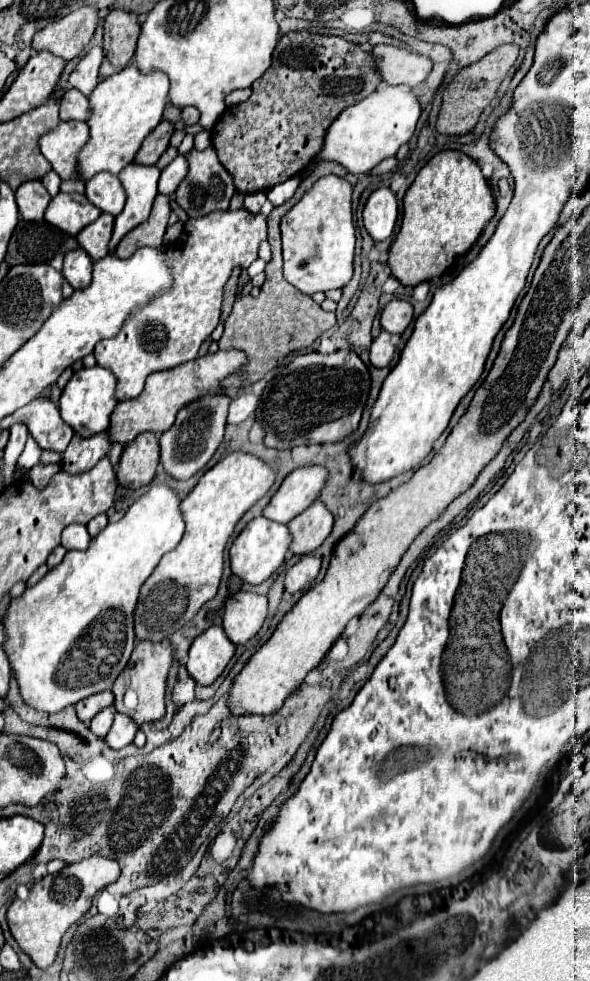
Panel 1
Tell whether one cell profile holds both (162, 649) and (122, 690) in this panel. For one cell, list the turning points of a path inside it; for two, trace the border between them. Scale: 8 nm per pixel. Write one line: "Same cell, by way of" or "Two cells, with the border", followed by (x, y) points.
Same cell, by way of (136, 675), (127, 674)

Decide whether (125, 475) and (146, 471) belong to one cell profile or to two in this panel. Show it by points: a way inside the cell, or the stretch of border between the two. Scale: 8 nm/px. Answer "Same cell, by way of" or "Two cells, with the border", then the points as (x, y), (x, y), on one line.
Same cell, by way of (137, 477)

